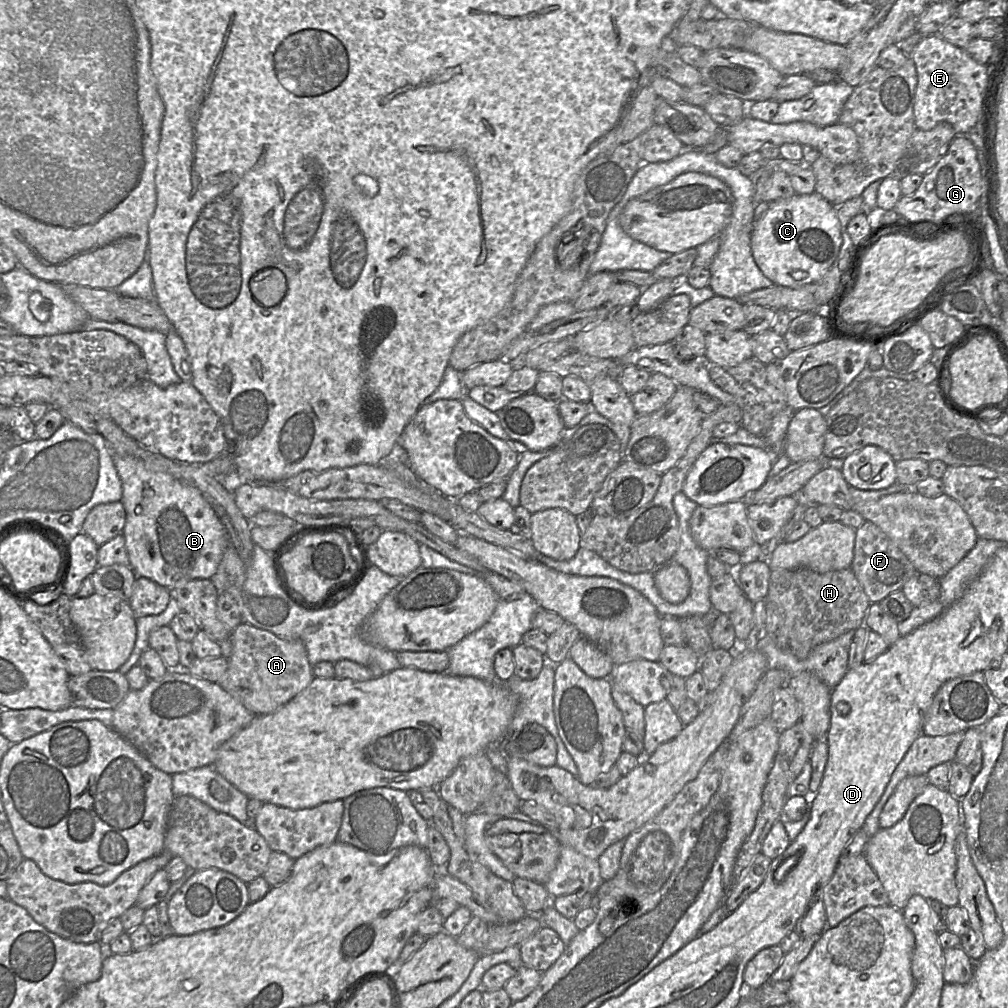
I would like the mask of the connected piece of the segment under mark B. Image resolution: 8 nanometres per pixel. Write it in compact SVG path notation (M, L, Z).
M112 458L121 479L120 502L126 512L122 534L135 574L169 590L188 580L211 579L230 542L225 526L201 491L169 474L149 470L137 458Z

